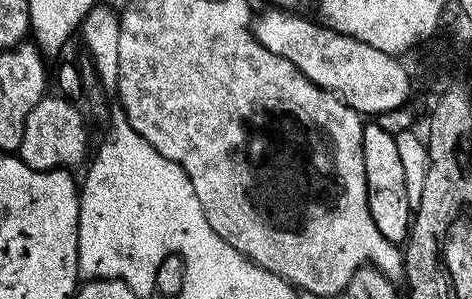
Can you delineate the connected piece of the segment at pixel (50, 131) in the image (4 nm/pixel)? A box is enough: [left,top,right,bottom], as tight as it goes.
[17,95,89,171]

